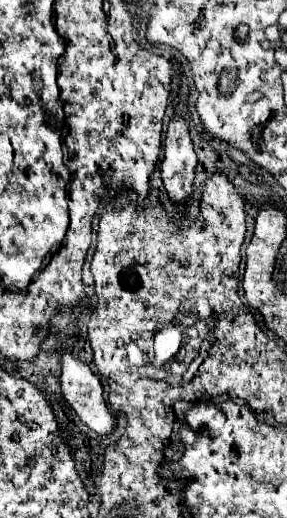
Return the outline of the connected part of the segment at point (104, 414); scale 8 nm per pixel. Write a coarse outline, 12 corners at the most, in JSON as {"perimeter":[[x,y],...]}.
{"perimeter":[[61,352],[61,394],[83,424],[109,434],[115,418],[91,368]]}

